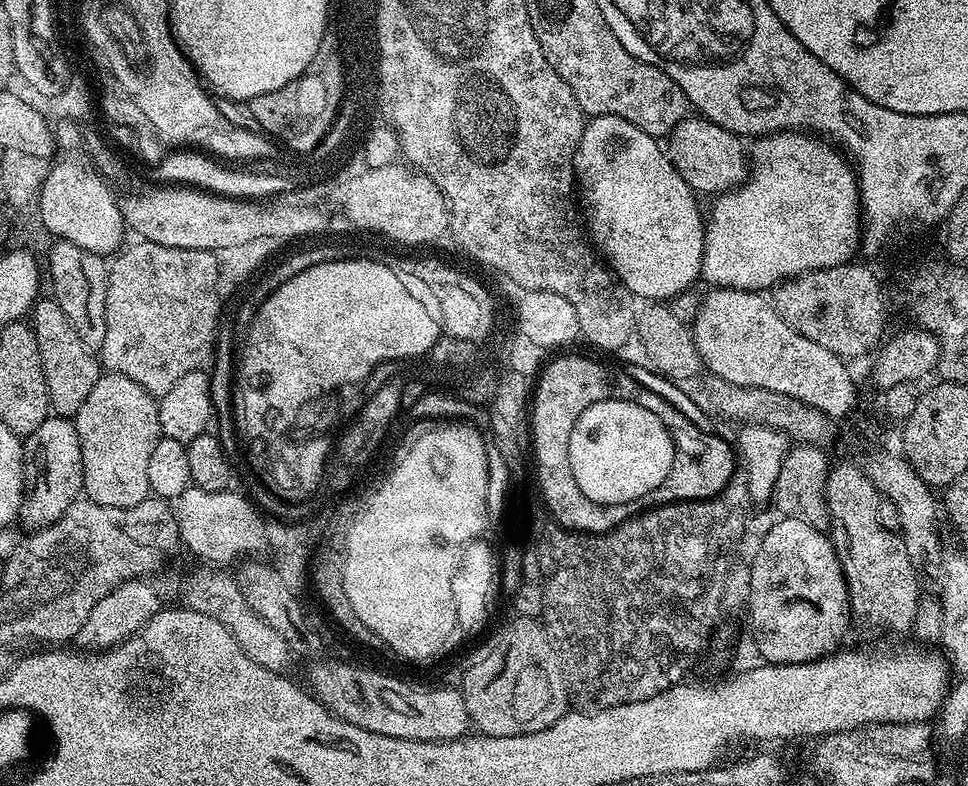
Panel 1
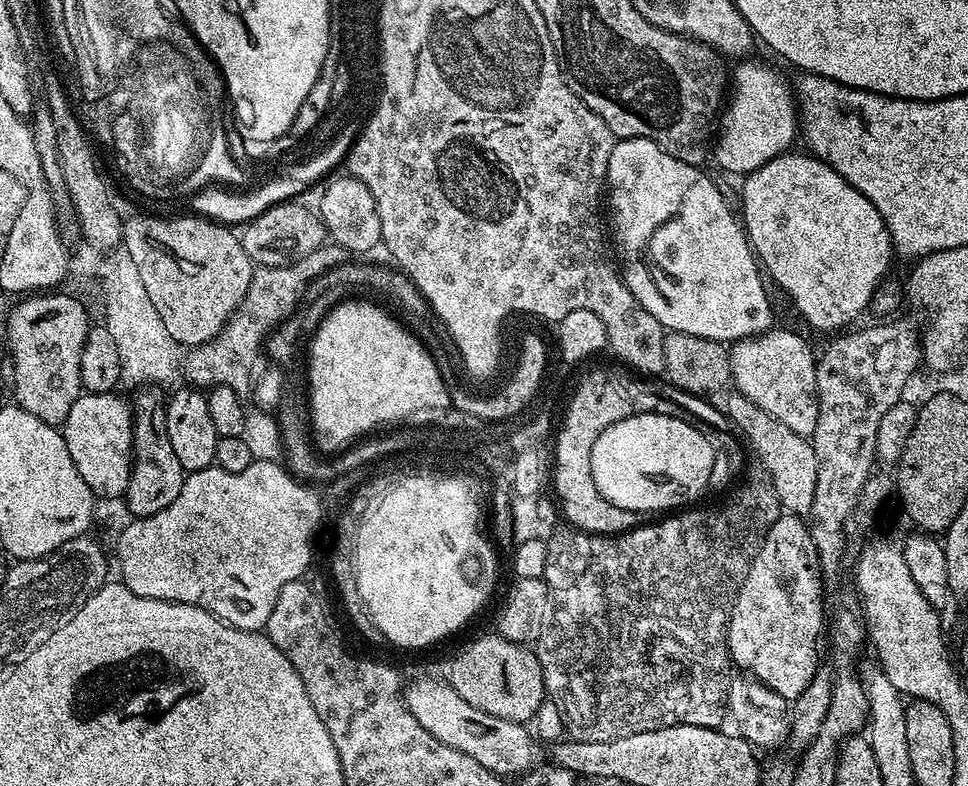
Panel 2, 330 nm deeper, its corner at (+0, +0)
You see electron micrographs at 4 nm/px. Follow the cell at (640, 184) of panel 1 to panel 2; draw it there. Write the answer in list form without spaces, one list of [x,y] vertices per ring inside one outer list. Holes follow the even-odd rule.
[[[646,138],[617,139],[608,163],[606,200],[612,203],[610,224],[616,227],[616,240],[620,243],[618,264],[624,284],[665,330],[719,342],[755,338],[774,324],[772,304],[764,289],[765,277],[737,213],[735,216],[728,209],[715,182],[700,171],[704,170],[666,154]]]

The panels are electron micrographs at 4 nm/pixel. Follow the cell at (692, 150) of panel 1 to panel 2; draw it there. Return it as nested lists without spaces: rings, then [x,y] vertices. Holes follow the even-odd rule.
[[[785,154],[774,158],[770,162],[766,162],[766,166],[762,166],[758,170],[748,173],[743,177],[742,184],[744,189],[741,190],[740,196],[744,199],[744,216],[742,212],[742,227],[748,233],[748,243],[752,246],[752,251],[756,253],[756,259],[762,265],[763,271],[792,299],[794,307],[800,311],[800,316],[812,328],[817,328],[820,332],[835,333],[837,330],[844,330],[849,327],[851,320],[856,320],[865,311],[869,311],[872,303],[872,296],[881,284],[885,283],[888,267],[892,264],[892,256],[894,257],[894,249],[892,246],[892,236],[888,233],[886,222],[882,218],[882,214],[878,214],[878,210],[874,206],[874,202],[870,202],[870,198],[866,198],[858,190],[854,190],[854,186],[850,186],[850,182],[846,182],[846,178],[838,175],[829,164],[822,160],[816,159],[811,154],[803,154],[804,156],[792,156],[793,154]]]

